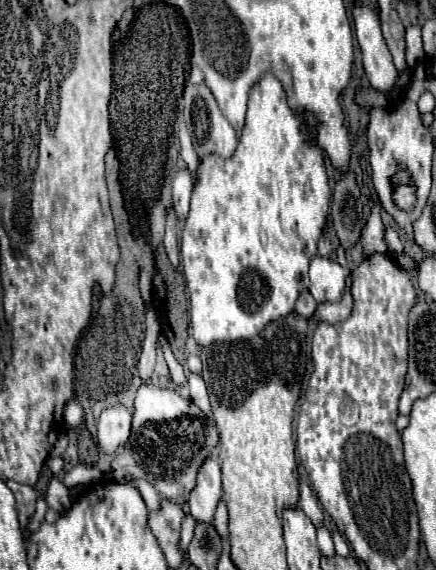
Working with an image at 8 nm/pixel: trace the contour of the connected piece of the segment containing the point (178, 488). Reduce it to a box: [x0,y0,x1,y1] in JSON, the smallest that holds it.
[104,383,220,503]

